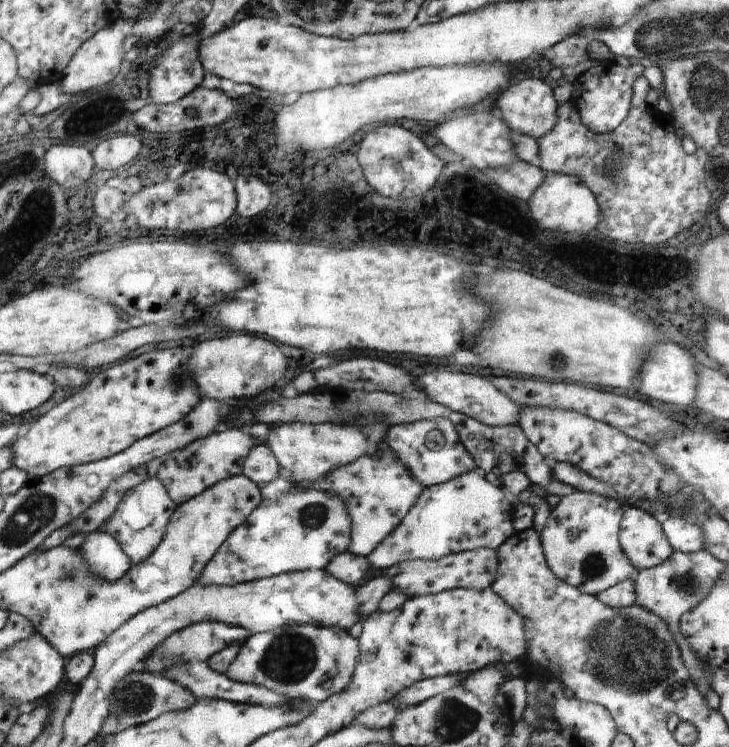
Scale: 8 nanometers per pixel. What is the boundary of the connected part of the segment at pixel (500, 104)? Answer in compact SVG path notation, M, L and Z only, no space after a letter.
M536 76L522 79L510 86L504 93L499 94L495 106L498 107L500 118L508 124L512 132L516 131L539 139L544 137L546 133L554 130L554 126L558 122L558 108L560 104L554 98L552 88L546 86L542 80L536 80Z

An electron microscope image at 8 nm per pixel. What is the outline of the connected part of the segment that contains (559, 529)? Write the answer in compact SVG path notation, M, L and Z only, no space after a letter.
M574 491L572 494L562 497L551 510L545 529L540 531L545 558L553 573L570 586L576 587L587 595L594 596L627 578L633 578L636 568L632 566L630 558L623 550L619 540L621 518L624 516L624 512L622 502L612 497L582 491Z

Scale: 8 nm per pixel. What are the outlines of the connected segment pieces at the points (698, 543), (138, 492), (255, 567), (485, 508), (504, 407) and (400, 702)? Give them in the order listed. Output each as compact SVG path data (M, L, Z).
M678 516L662 517L660 523L674 551L690 554L705 550L704 531L697 524Z
M155 476L143 482L138 488L128 491L105 530L123 544L134 565L142 564L152 557L165 541L170 521L173 520L178 507L179 504L173 499L165 482Z
M295 487L280 501L264 500L220 545L200 583L240 585L279 574L325 569L337 554L349 550L350 515L345 502L334 493Z
M480 465L468 473L454 477L454 482L424 488L420 502L406 514L401 526L374 547L365 559L376 570L388 569L404 561L431 560L449 554L489 548L497 550L514 534L512 507L502 490L484 480Z
M432 372L415 376L428 399L448 407L451 411L469 416L482 424L501 427L519 424L519 409L522 407L502 391L487 377L466 374L464 372Z
M444 675L434 678L427 678L410 685L406 690L398 693L390 702L398 709L405 709L416 706L435 694L448 692L453 686L460 685L466 675Z

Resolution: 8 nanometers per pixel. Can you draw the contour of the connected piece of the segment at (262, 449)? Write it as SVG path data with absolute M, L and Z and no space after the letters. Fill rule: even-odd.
M258 444L245 458L243 475L259 486L280 477L280 466L267 444Z

